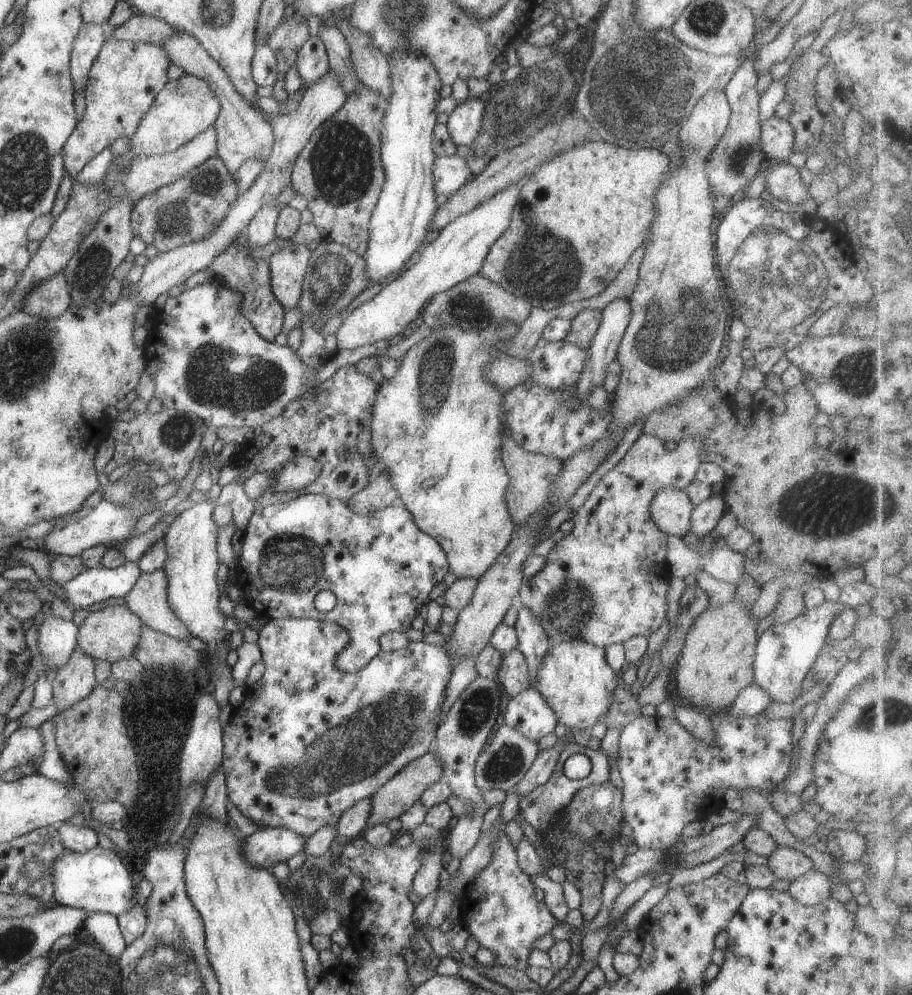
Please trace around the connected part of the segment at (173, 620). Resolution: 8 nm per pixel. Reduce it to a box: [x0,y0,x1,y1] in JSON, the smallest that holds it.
[125,568,198,641]

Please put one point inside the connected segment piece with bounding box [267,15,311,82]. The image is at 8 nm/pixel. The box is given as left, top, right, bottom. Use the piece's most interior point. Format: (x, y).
(287, 38)

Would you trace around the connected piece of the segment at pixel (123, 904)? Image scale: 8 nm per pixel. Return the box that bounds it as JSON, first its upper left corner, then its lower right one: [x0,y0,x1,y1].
[49,845,145,916]

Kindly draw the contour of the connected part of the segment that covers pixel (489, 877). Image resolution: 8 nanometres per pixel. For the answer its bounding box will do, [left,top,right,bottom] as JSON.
[460,833,557,971]

